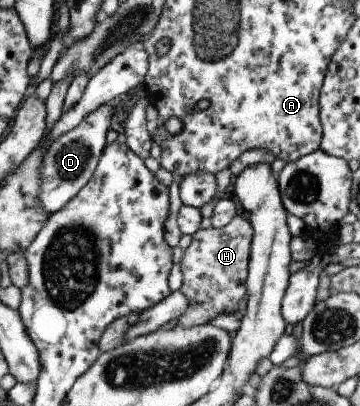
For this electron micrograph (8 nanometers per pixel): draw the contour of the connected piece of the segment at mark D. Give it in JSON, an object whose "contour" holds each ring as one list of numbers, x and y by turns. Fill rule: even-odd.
{"contour":[[110,102,97,106,95,111,84,116,78,126,49,144,42,159,39,176,38,198,43,211,52,214,62,208,92,176,96,163,106,146,105,134,109,129,112,107]]}

